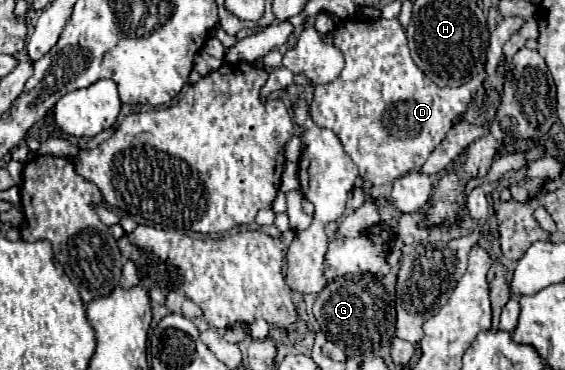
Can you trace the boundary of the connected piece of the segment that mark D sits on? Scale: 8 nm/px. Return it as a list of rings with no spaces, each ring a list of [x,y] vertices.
[[[398,18],[372,22],[348,20],[338,24],[328,38],[342,50],[346,66],[332,84],[314,88],[310,102],[314,122],[330,128],[340,138],[360,168],[360,176],[374,186],[384,186],[408,172],[418,172],[444,140],[448,128],[452,128],[452,120],[466,110],[484,74],[474,76],[460,88],[436,86],[412,62],[406,32]]]

